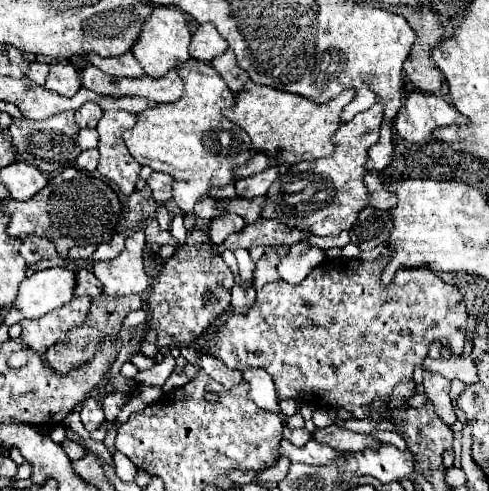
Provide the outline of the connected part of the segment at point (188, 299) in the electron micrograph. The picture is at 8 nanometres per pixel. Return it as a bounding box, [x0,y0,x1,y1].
[146,229,234,345]

